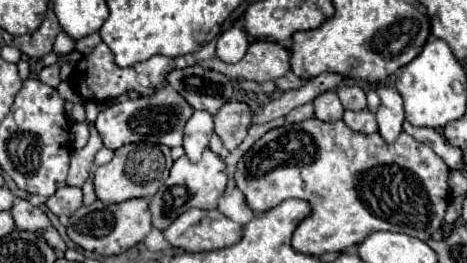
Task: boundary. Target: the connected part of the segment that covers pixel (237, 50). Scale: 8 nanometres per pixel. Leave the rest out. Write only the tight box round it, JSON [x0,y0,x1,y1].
[216,29,248,63]

